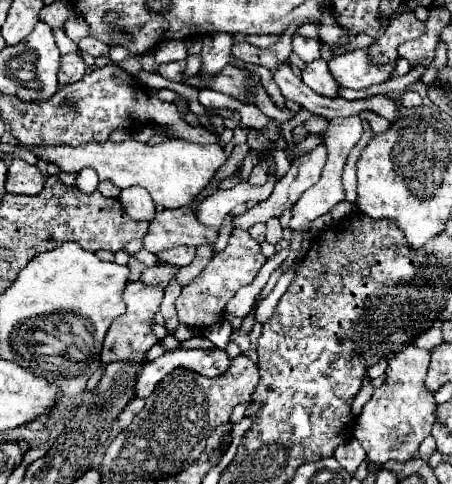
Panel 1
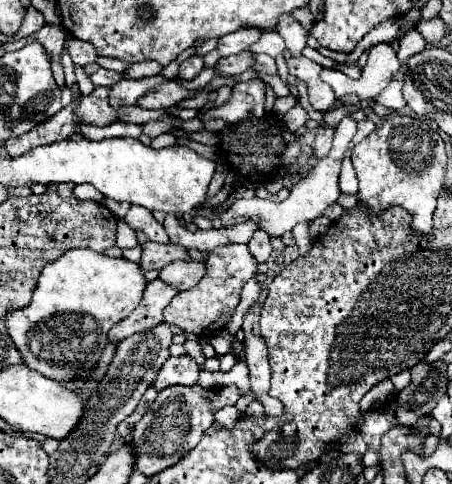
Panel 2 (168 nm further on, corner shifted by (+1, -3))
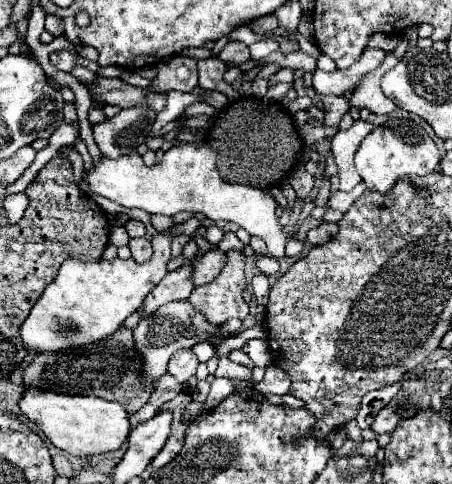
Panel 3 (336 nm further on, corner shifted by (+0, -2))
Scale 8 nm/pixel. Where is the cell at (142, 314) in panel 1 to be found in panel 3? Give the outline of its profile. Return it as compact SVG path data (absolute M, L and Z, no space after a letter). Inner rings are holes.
M184 264L184 268L178 268L174 272L168 272L156 286L154 290L144 298L142 304L142 318L154 314L160 306L176 300L188 300L190 292L194 290L194 284L190 280L192 266Z

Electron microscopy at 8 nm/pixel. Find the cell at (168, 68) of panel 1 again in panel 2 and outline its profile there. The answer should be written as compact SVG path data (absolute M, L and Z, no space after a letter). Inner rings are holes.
M189 57L189 59L181 61L181 65L179 65L179 75L181 75L183 79L195 79L203 69L205 69L205 63L203 63L201 57Z

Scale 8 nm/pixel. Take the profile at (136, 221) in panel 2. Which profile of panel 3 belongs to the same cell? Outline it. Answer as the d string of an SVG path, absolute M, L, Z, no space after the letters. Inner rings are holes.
M190 218L188 222L176 224L168 234L152 236L154 254L144 264L138 264L131 257L127 260L116 257L96 262L82 262L78 258L64 260L58 276L46 286L28 318L20 326L24 348L32 354L62 352L112 336L122 322L142 306L144 296L164 278L166 262L170 260L170 244L176 234L192 236L198 226L200 220Z

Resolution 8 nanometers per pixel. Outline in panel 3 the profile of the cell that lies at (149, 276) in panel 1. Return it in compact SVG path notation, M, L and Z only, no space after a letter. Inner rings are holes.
M214 250L214 252L200 254L196 260L192 260L192 276L190 278L192 278L194 286L212 282L218 276L222 266L224 266L224 252Z

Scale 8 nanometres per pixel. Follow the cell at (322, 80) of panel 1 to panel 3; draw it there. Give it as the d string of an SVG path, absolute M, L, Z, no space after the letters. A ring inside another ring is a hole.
M280 50L274 52L272 56L266 58L268 62L276 62L282 68L290 70L304 70L304 72L314 72L316 70L316 60L312 56L306 56L302 52L292 52L292 54L282 54Z

